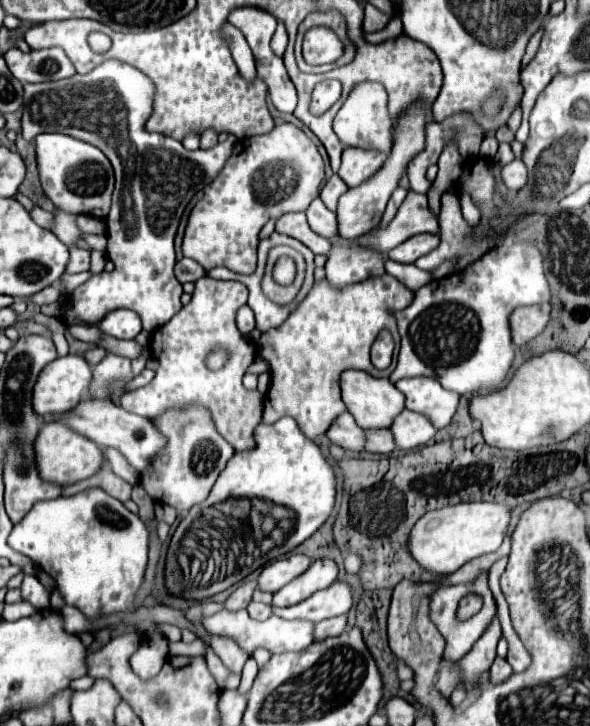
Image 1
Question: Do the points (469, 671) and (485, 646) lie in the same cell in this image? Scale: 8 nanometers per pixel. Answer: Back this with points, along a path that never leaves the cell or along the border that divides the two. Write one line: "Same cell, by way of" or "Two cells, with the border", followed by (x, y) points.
Same cell, by way of (477, 658)

